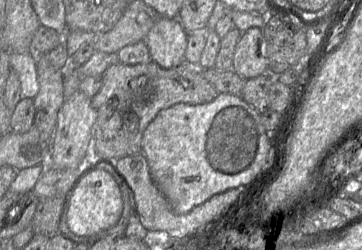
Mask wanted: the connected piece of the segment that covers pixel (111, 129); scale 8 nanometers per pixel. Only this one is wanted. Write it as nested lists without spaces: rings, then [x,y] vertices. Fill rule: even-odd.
[[[153,61],[136,65],[112,63],[102,75],[100,90],[91,99],[91,105],[97,112],[97,120],[92,127],[91,158],[117,160],[139,154],[142,152],[143,133],[159,112],[178,103],[209,103],[218,95],[217,90],[202,75],[202,70],[187,63],[171,69],[164,69]]]

